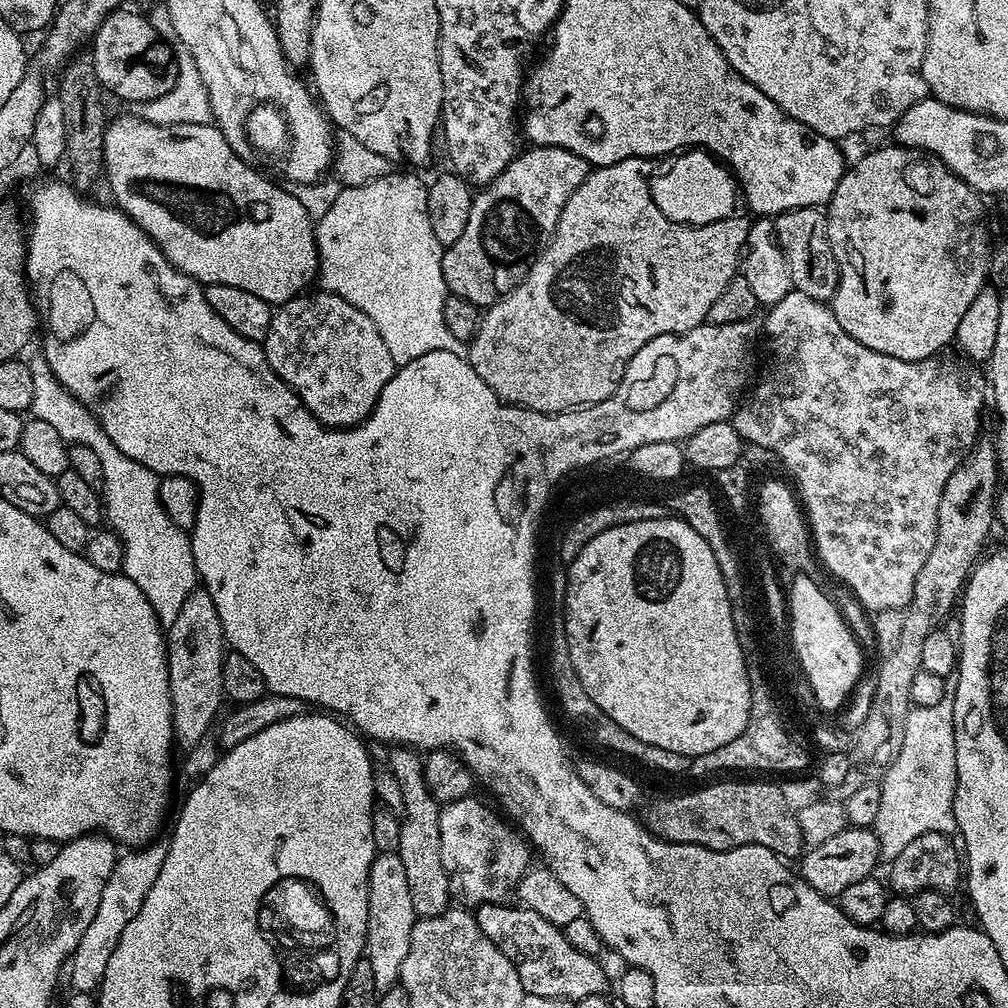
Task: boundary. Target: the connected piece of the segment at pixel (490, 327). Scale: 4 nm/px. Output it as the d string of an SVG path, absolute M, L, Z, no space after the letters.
M635 156L626 158L622 162L614 162L610 166L593 167L582 182L582 186L578 186L578 190L570 194L570 202L562 206L556 233L552 235L552 241L547 248L530 266L526 278L522 278L522 282L518 282L514 290L510 290L479 317L475 335L467 345L466 359L478 374L478 378L482 378L482 382L486 382L486 386L490 386L490 390L494 390L494 394L505 404L517 408L529 408L541 414L555 414L588 408L603 400L611 400L614 390L618 390L630 358L634 358L634 354L638 354L638 350L642 350L646 342L662 334L678 336L686 330L697 328L699 324L705 323L710 314L710 306L714 306L722 290L726 290L728 283L738 275L738 269L742 264L742 253L748 242L749 217L733 214L706 225L679 224L677 221L672 221L658 208L652 197L649 177L644 177L648 172L648 164L649 161L645 157Z

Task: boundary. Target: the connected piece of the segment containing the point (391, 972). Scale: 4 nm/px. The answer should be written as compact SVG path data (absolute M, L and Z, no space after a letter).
M382 852L370 866L368 879L368 939L366 941L366 958L374 970L374 982L377 989L383 990L394 986L400 978L402 961L410 950L410 930L414 930L418 917L410 902L410 885L406 883L406 869L402 866L402 858L395 852Z

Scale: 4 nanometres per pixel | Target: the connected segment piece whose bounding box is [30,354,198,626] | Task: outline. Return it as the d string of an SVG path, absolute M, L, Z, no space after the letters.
M43 355L31 357L30 363L34 374L31 415L42 422L50 422L50 426L62 434L65 444L90 446L102 461L102 512L112 523L109 524L111 531L116 533L124 547L123 575L128 576L142 594L146 594L146 602L150 602L161 625L172 624L174 618L178 618L178 610L182 610L182 602L197 589L198 577L189 533L174 524L160 501L161 477L153 469L142 466L142 462L126 458L126 454L110 442L96 415L56 381Z

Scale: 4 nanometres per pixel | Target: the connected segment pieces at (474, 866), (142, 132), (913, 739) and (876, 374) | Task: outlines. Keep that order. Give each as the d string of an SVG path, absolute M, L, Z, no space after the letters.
M472 794L463 796L440 809L438 834L442 834L442 866L446 866L453 901L464 906L502 904L509 899L508 895L513 895L516 885L530 867L530 844L507 819L499 820L482 801L475 800L474 797Z
M139 114L120 116L116 121L109 123L104 129L104 167L103 175L108 176L108 188L112 191L115 207L127 214L133 224L138 225L142 231L160 248L160 252L172 263L173 268L184 272L199 280L201 285L221 284L222 286L238 286L238 290L250 290L250 294L258 294L262 302L279 306L290 302L295 296L305 291L304 284L317 279L320 267L320 255L316 249L316 229L311 216L306 214L302 202L298 202L295 191L279 188L272 180L263 176L263 171L257 170L244 156L234 154L230 150L230 142L222 138L220 129L215 123L206 124L155 124L143 120Z
M951 699L938 706L909 707L906 734L902 734L902 750L879 781L882 806L874 831L880 843L880 855L890 862L909 842L922 834L957 831L954 810L956 793L956 755L954 754L954 710Z
M793 290L782 298L782 302L771 305L767 309L768 317L762 320L762 344L764 340L764 373L752 393L747 393L743 402L735 405L730 423L740 436L741 441L757 443L758 446L769 447L778 454L783 466L790 466L795 473L795 480L804 488L811 513L811 542L824 553L840 576L858 590L869 614L875 614L891 608L905 608L912 601L914 594L914 578L918 578L918 570L926 566L926 558L930 558L930 550L934 550L936 531L938 530L938 508L942 502L942 492L952 471L959 466L965 456L976 447L980 436L980 411L986 404L986 388L976 376L972 376L963 384L960 372L956 368L947 368L940 358L930 360L903 360L890 358L890 354L878 354L878 350L870 350L870 346L862 346L846 330L838 318L834 318L831 307L823 300L810 298L810 294L802 294Z

